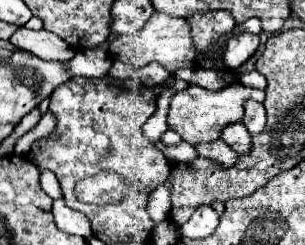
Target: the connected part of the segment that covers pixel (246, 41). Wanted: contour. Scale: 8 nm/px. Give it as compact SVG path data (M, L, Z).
M244 33L244 35L230 39L224 49L224 55L222 55L224 67L232 69L232 71L238 69L242 63L246 63L256 53L258 45L260 45L258 35L250 35L250 33Z

